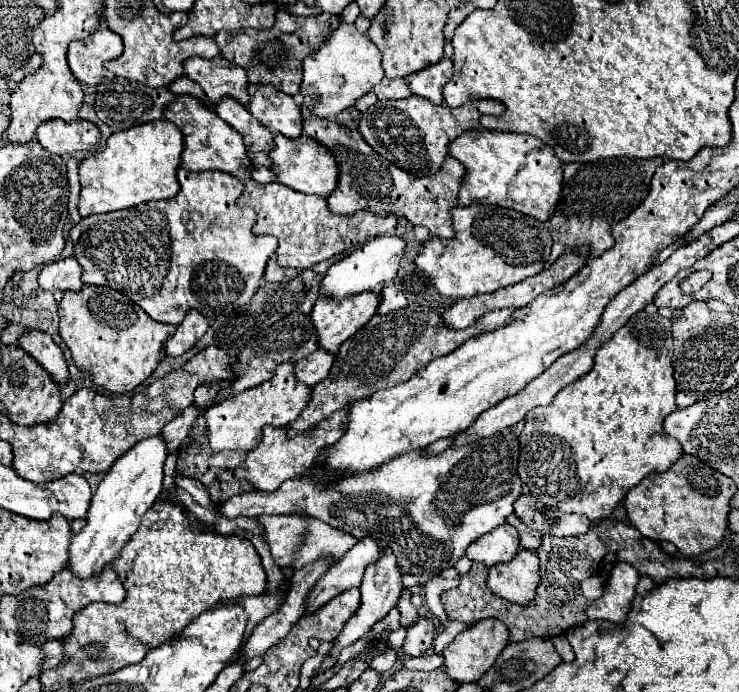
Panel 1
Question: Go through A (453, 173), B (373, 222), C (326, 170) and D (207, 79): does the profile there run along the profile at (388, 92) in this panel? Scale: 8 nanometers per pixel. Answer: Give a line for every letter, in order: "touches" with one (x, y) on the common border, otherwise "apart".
A: apart
B: apart
C: apart
D: apart

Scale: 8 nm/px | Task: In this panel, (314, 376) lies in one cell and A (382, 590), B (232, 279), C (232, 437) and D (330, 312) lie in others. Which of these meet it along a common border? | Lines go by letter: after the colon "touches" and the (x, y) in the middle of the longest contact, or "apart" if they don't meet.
A: apart
B: apart
C: touches (298, 379)
D: touches (327, 350)

